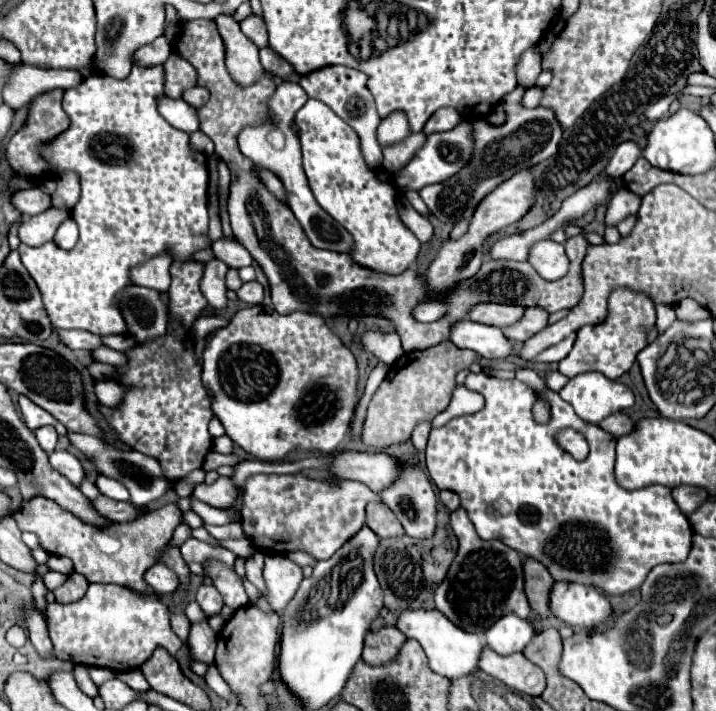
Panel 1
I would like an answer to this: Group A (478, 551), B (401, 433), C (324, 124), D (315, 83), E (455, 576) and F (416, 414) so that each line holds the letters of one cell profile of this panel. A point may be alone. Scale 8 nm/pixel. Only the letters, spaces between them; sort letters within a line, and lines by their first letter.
A E
B F
C
D

